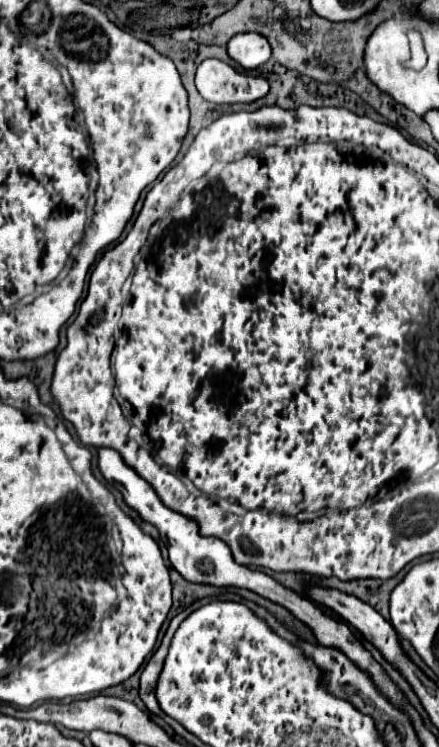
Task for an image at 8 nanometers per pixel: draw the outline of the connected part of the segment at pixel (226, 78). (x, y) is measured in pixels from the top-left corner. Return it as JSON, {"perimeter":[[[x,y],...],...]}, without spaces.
{"perimeter":[[[204,60],[196,72],[196,88],[204,100],[214,104],[254,102],[270,92],[270,84],[260,76],[236,72],[222,60]]]}

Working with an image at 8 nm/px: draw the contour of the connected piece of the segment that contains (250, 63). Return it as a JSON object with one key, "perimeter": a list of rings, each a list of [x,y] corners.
{"perimeter":[[[256,32],[236,34],[228,42],[226,48],[228,48],[230,58],[236,60],[246,70],[256,70],[264,66],[272,56],[270,42],[262,34],[256,34]]]}

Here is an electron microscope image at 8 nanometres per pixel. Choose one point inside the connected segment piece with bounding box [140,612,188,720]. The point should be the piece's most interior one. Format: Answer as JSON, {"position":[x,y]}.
{"position":[149,676]}

